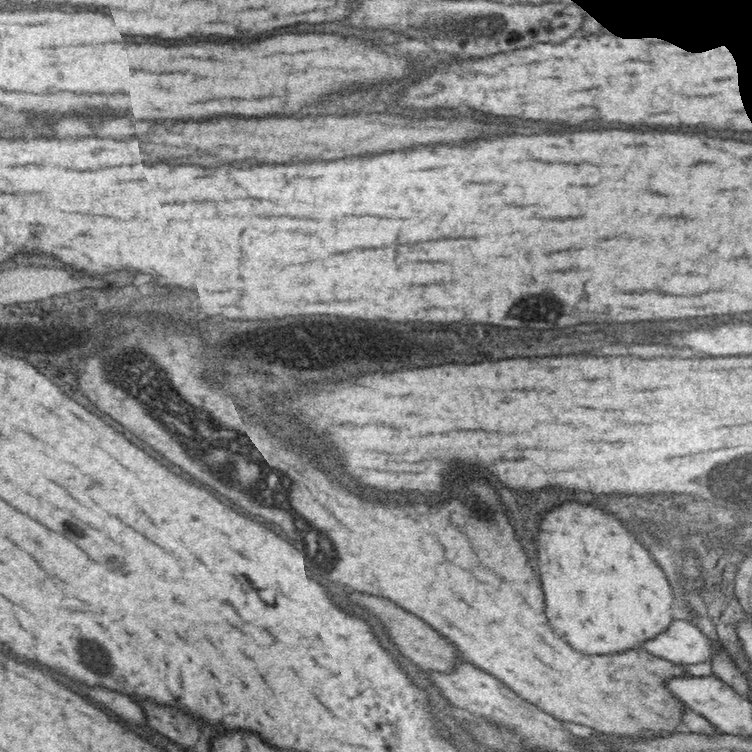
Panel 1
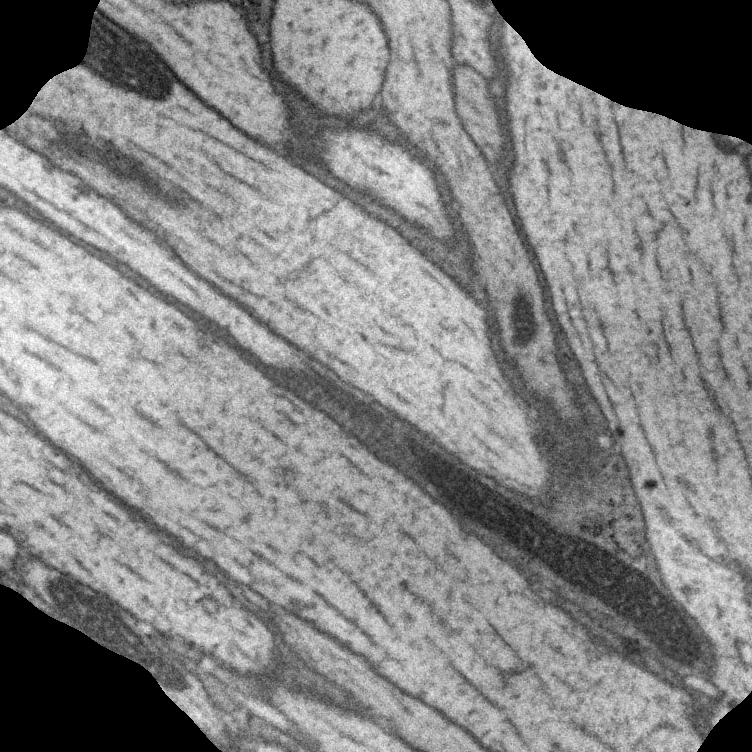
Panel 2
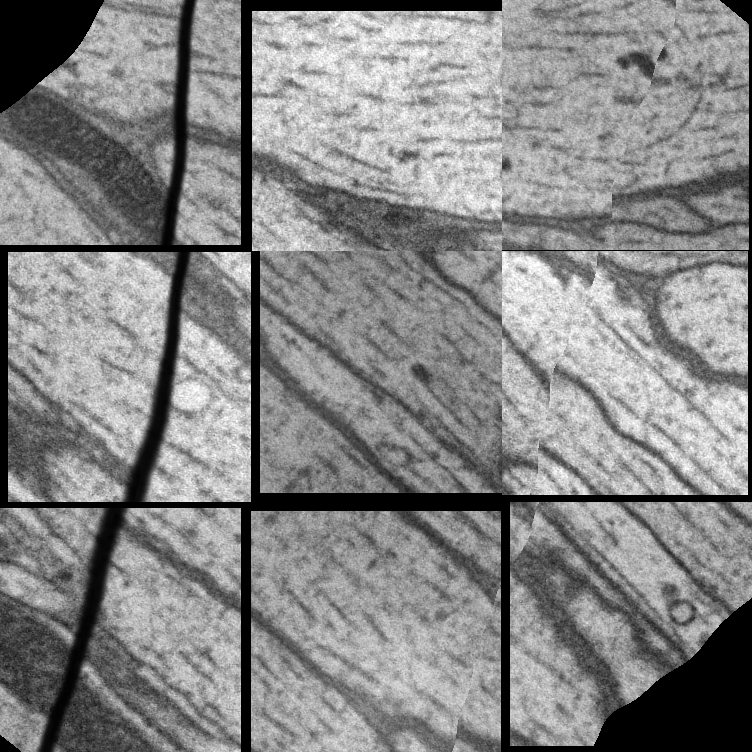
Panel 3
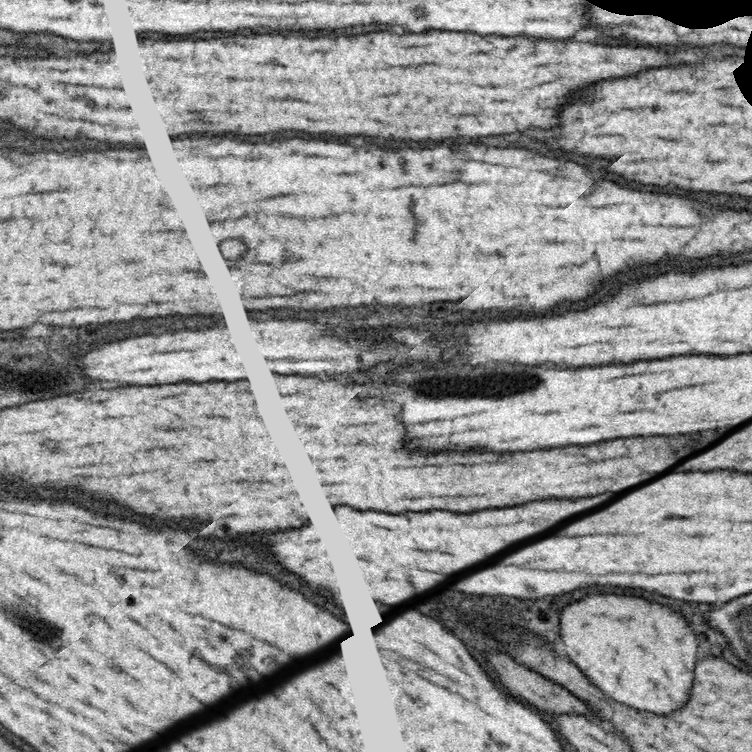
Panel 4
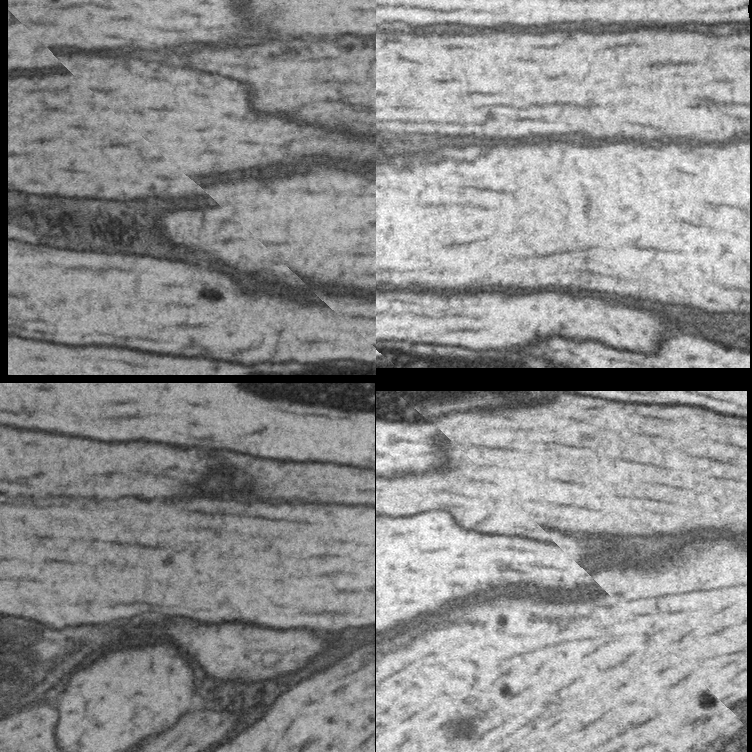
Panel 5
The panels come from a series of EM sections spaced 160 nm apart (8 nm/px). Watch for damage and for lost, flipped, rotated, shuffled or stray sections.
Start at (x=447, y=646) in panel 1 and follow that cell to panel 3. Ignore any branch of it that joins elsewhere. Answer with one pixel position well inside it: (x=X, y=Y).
(x=672, y=213)

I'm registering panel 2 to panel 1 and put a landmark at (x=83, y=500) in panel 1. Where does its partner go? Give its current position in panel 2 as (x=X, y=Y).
(x=686, y=443)

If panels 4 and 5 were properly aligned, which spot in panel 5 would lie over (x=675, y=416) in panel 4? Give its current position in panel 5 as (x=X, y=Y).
(x=92, y=418)

